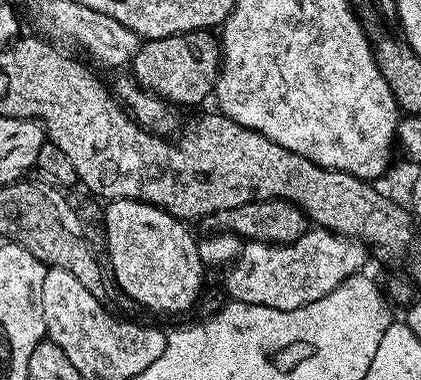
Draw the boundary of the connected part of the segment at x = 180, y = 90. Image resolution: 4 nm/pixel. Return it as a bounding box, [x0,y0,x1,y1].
[131,30,220,106]

